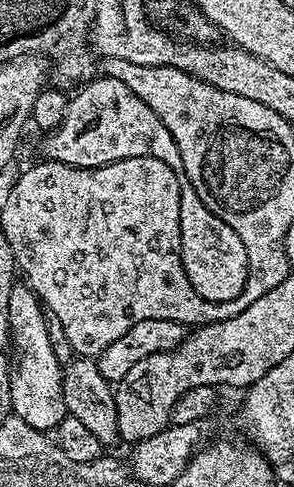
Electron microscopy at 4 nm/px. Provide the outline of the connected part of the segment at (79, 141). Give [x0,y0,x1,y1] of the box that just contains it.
[44,76,249,302]

